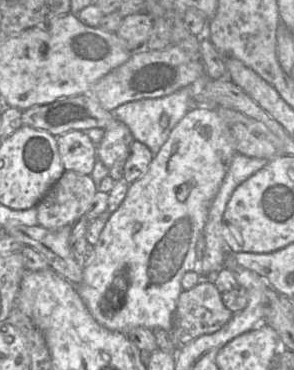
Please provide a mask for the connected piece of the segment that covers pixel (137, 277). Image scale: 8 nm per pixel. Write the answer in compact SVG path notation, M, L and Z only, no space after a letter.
M192 106L172 129L166 142L158 153L155 154L148 171L141 178L130 183L124 200L117 210L112 213L101 231L97 243L94 245L94 260L83 268L83 279L81 283L76 285L77 292L95 321L110 331L126 333L128 330L138 326L147 327L152 330L157 328L167 331L172 330L177 301L183 291L181 280L186 272L196 271L196 267L198 266L196 255L197 241L203 235L210 206L226 175L232 158L237 153L229 126L221 118L216 107L218 106Z

